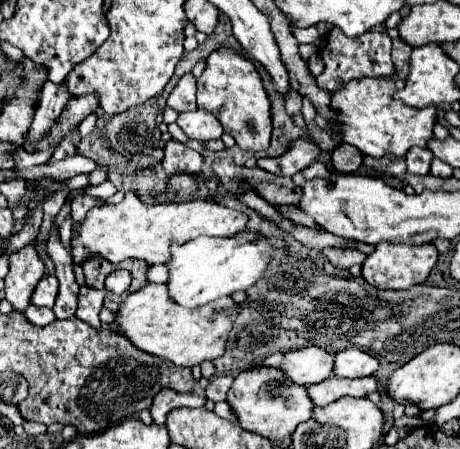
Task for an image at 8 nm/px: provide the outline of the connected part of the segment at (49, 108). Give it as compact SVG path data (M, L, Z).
M47 81L43 85L41 97L39 97L39 107L35 111L35 119L29 127L29 133L27 133L25 143L23 143L23 149L27 153L37 153L37 139L43 139L43 135L49 133L53 123L59 119L67 99L69 99L69 93L67 93L65 83L51 85Z

